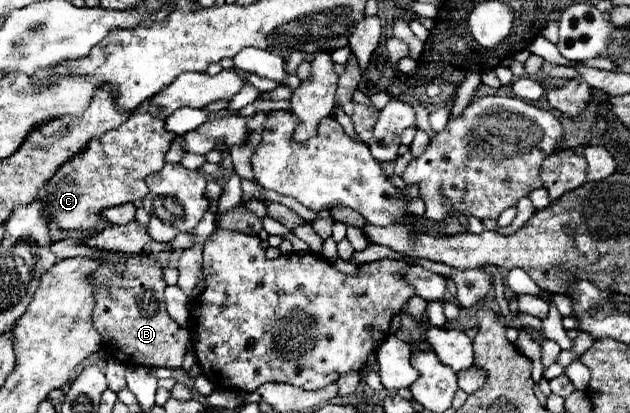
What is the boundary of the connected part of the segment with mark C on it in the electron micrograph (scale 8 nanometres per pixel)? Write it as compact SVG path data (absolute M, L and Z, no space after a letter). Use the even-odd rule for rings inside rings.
M149 112L133 114L119 128L91 140L85 152L77 152L67 164L59 166L55 176L37 196L43 202L43 216L47 216L47 222L55 224L59 230L95 232L103 210L143 200L147 194L145 178L165 166L165 154L173 138L175 134L165 130L163 118L155 118Z

